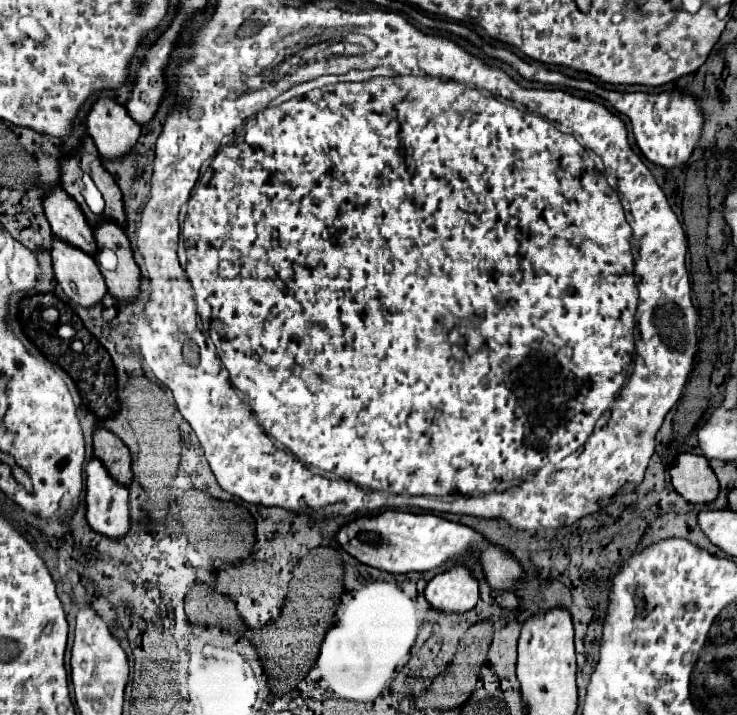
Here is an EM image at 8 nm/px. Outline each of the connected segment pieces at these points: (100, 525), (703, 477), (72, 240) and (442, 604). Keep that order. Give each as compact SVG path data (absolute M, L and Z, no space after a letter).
M90 460L86 466L86 518L94 532L110 540L122 540L130 532L130 504L128 504L128 488L116 484L100 464L100 460Z
M680 454L678 462L670 468L670 476L672 476L672 486L674 490L690 504L710 504L712 500L718 498L718 478L714 474L714 470L710 468L708 460L704 456L696 456L696 454Z
M60 186L54 188L50 196L44 200L44 212L56 238L80 248L90 256L96 256L98 246L94 232L86 222L86 216Z
M452 568L428 582L424 598L442 614L462 614L476 606L478 582L468 568Z

